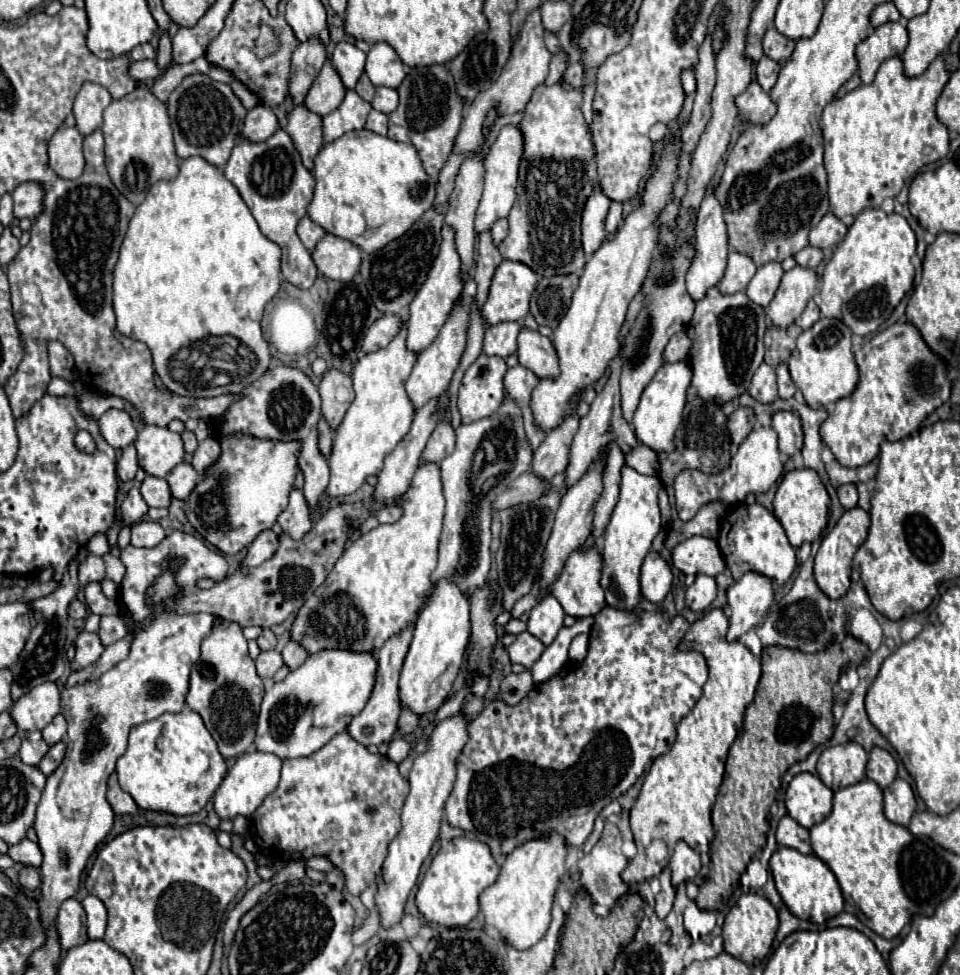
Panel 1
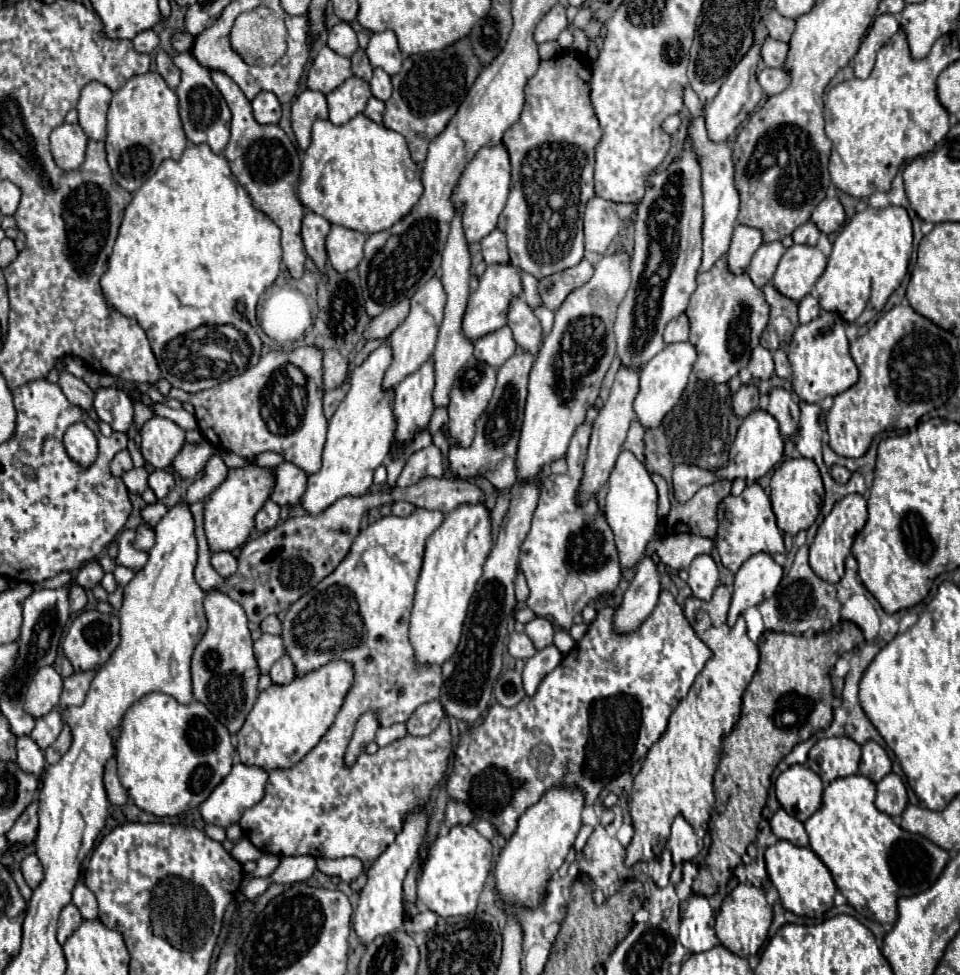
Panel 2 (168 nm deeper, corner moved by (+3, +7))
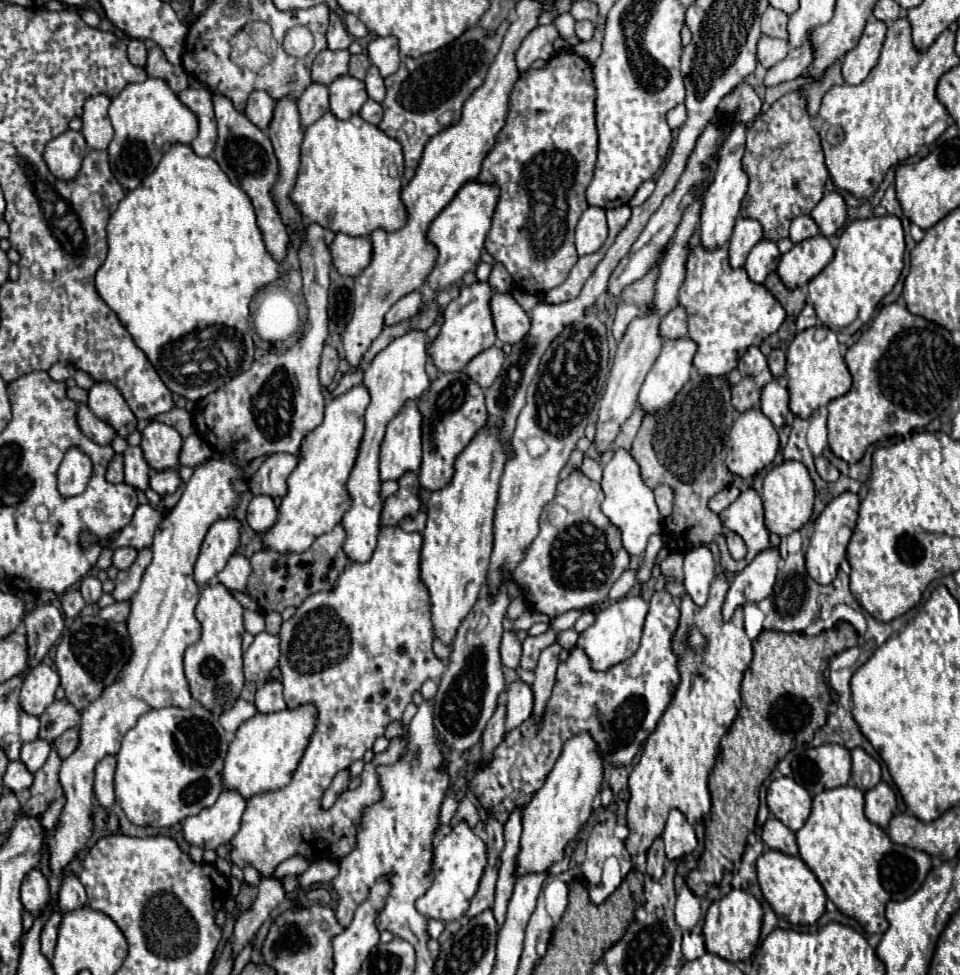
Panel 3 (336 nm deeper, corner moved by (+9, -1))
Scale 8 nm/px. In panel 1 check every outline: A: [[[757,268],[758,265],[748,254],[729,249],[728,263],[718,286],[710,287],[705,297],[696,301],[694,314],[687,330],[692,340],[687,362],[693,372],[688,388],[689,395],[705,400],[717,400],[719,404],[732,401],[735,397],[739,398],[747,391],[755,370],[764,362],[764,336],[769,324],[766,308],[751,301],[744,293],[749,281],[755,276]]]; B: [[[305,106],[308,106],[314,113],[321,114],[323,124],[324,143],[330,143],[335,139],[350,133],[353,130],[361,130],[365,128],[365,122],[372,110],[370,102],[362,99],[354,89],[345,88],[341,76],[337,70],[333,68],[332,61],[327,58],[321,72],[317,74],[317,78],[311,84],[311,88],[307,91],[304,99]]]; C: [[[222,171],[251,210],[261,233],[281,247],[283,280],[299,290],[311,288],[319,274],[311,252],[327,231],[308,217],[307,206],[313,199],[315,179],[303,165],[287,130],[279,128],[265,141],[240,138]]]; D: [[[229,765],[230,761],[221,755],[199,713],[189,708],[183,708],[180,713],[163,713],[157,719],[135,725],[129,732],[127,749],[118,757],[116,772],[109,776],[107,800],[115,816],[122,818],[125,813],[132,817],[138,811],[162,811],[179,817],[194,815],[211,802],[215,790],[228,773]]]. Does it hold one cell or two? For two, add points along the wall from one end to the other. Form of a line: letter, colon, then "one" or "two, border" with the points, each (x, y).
A: two, border (718, 286), (724, 293), (731, 294), (738, 290), (743, 292)
B: two, border (348, 90), (344, 94), (342, 101), (322, 118)
C: two, border (307, 216), (296, 225), (295, 231), (300, 242), (310, 252)
D: two, border (116, 771), (118, 784), (132, 798), (139, 810)

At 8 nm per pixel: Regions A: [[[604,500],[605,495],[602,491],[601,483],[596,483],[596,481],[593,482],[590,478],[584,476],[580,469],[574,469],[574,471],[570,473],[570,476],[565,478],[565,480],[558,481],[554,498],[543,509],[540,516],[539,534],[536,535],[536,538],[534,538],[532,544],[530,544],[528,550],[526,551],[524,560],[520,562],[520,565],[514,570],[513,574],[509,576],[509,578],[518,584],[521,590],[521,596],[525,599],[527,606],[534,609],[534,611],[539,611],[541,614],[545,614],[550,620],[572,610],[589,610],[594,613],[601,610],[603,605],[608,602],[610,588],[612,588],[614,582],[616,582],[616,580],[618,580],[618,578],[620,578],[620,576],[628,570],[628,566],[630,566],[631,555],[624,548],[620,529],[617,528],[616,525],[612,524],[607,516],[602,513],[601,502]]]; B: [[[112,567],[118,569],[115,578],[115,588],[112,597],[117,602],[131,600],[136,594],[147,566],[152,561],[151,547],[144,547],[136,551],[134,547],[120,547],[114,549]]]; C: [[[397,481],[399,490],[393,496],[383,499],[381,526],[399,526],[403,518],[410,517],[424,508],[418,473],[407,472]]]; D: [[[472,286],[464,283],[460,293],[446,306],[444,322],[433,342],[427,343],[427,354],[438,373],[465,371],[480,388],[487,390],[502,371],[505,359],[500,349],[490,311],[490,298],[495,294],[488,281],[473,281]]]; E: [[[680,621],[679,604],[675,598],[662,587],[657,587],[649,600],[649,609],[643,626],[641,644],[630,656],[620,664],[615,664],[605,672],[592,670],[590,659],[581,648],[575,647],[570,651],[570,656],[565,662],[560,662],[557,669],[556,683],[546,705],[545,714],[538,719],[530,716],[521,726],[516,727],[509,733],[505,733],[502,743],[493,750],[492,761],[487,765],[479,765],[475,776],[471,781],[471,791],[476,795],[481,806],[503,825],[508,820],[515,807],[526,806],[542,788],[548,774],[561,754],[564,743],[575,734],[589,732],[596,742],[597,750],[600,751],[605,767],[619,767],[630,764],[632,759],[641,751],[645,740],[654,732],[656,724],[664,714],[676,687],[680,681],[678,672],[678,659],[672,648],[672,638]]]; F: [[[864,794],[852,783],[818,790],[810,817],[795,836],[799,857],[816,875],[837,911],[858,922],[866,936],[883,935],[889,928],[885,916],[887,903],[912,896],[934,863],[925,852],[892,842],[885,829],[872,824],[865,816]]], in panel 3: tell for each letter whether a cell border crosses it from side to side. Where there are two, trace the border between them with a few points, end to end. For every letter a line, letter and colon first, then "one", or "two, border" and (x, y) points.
A: one
B: two, border (138, 551), (131, 564), (126, 569), (118, 571)
C: one
D: two, border (497, 344), (491, 345), (478, 353), (465, 366), (465, 370)
E: one
F: one

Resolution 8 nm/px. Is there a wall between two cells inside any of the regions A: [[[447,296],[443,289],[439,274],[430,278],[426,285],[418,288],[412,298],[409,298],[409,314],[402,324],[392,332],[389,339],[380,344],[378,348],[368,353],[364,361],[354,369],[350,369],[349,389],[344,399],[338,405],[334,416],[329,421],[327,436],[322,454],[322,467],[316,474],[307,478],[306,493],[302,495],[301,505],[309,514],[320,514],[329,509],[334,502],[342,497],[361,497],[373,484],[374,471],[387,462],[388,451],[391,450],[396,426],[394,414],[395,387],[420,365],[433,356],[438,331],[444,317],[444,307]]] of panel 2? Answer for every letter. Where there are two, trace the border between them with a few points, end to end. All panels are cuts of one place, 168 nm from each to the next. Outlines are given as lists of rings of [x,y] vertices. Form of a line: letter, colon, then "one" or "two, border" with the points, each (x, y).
A: two, border (387, 340), (393, 354), (393, 359), (383, 376), (382, 385), (385, 388), (394, 389)

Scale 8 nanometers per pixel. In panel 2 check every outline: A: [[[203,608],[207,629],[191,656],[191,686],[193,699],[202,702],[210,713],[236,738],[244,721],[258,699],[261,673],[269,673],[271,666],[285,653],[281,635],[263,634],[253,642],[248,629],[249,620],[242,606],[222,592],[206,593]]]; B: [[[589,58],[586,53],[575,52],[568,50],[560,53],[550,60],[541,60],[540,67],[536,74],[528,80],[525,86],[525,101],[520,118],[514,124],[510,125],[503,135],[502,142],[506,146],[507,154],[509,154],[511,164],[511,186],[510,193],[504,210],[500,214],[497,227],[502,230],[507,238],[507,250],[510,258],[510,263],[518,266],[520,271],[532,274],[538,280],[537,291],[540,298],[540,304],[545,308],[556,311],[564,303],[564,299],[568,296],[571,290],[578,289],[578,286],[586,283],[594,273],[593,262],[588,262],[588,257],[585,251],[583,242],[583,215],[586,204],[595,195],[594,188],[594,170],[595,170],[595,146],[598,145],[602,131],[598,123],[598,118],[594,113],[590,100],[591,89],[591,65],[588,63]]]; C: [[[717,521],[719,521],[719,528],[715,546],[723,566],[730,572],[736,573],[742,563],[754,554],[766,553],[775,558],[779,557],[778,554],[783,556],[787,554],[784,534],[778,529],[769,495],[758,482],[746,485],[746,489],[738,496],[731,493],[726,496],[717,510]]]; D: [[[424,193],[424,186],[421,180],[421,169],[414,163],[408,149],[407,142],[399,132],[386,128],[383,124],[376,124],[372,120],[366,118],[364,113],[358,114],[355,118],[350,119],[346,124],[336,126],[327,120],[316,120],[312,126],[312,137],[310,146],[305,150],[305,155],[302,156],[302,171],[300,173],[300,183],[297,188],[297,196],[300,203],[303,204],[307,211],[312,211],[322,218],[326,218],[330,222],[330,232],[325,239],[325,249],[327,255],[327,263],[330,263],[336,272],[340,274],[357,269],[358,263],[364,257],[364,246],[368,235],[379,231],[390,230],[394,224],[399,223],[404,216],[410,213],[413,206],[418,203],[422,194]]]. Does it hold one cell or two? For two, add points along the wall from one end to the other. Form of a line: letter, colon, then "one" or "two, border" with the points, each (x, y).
A: two, border (253, 642), (253, 656), (261, 672)
B: two, border (586, 257), (576, 265), (551, 273), (538, 280)
C: one
D: two, border (331, 225), (343, 225), (367, 235)

